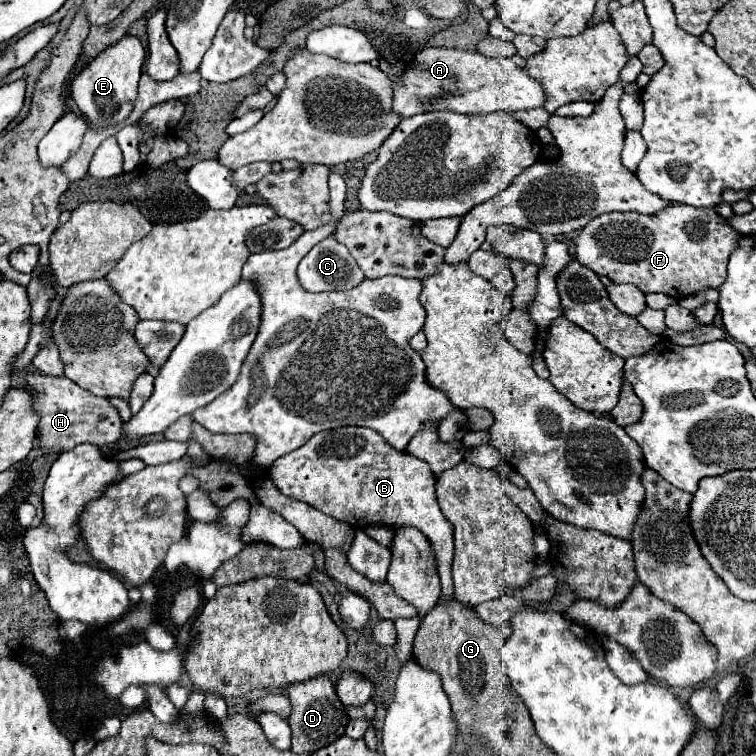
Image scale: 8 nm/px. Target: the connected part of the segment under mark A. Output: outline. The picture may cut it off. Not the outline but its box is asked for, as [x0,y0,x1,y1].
[393,46,545,118]

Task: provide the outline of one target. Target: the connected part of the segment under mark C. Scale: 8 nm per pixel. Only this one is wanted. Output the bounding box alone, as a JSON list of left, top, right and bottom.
[297,236,365,292]

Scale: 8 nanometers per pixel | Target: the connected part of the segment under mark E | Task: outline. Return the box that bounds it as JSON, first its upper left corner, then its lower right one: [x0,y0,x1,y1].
[71,34,145,128]

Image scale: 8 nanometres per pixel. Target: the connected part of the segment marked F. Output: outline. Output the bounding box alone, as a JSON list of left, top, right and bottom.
[575,204,741,300]

